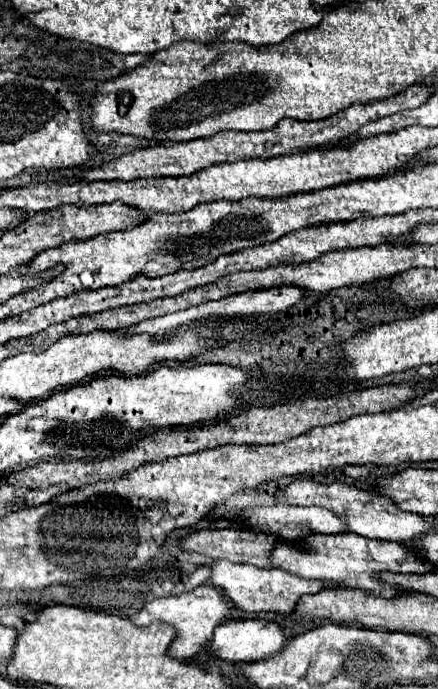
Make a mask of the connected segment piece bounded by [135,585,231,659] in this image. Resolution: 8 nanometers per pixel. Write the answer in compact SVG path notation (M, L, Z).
M201 585L189 593L181 593L167 599L155 599L149 605L145 605L139 615L141 617L135 621L137 625L149 625L151 621L165 621L173 625L177 631L177 637L169 647L169 655L177 659L191 659L211 641L215 627L219 627L223 621L231 617L231 603L227 601L227 597L221 593L219 587Z

